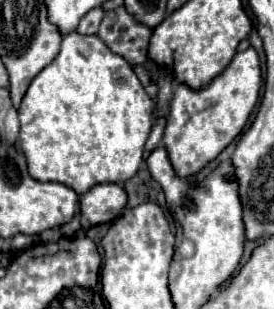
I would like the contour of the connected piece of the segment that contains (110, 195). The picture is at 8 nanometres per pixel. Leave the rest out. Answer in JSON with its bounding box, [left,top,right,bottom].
[79,183,127,225]

